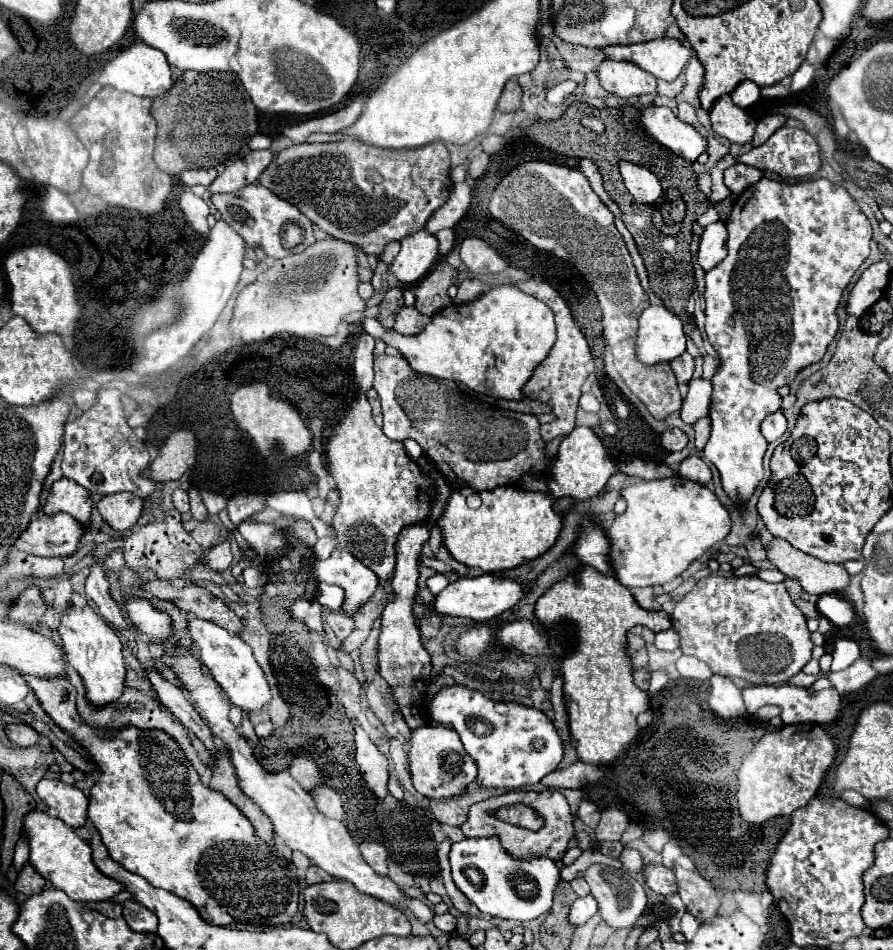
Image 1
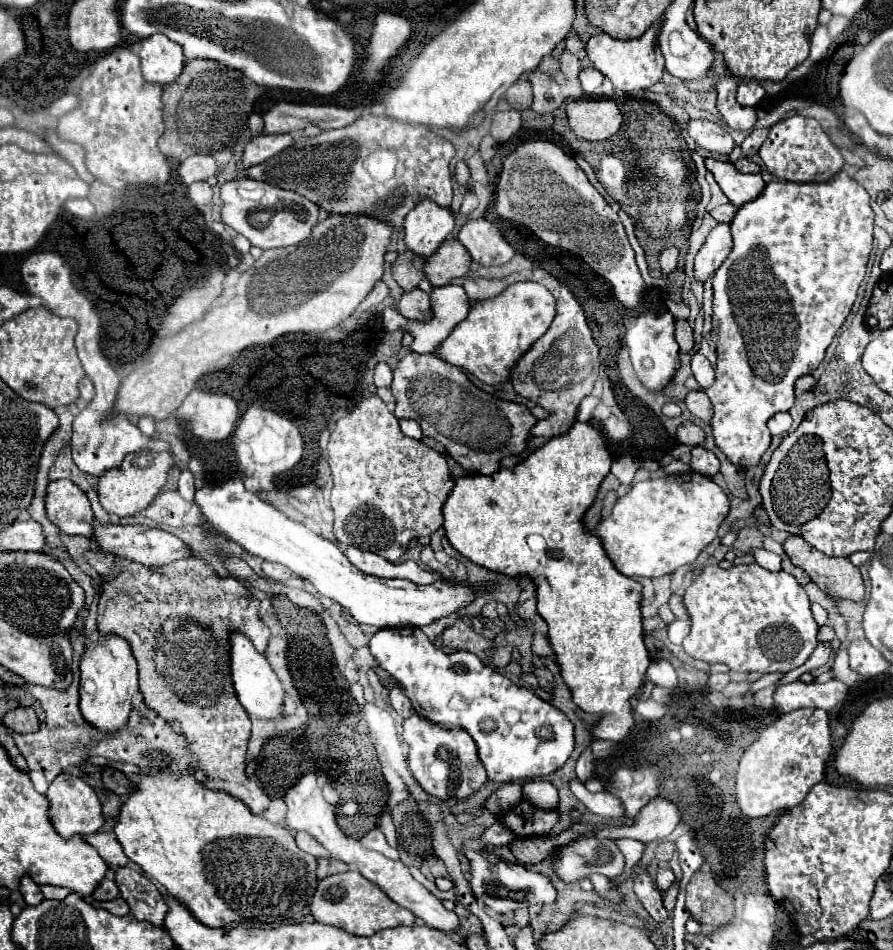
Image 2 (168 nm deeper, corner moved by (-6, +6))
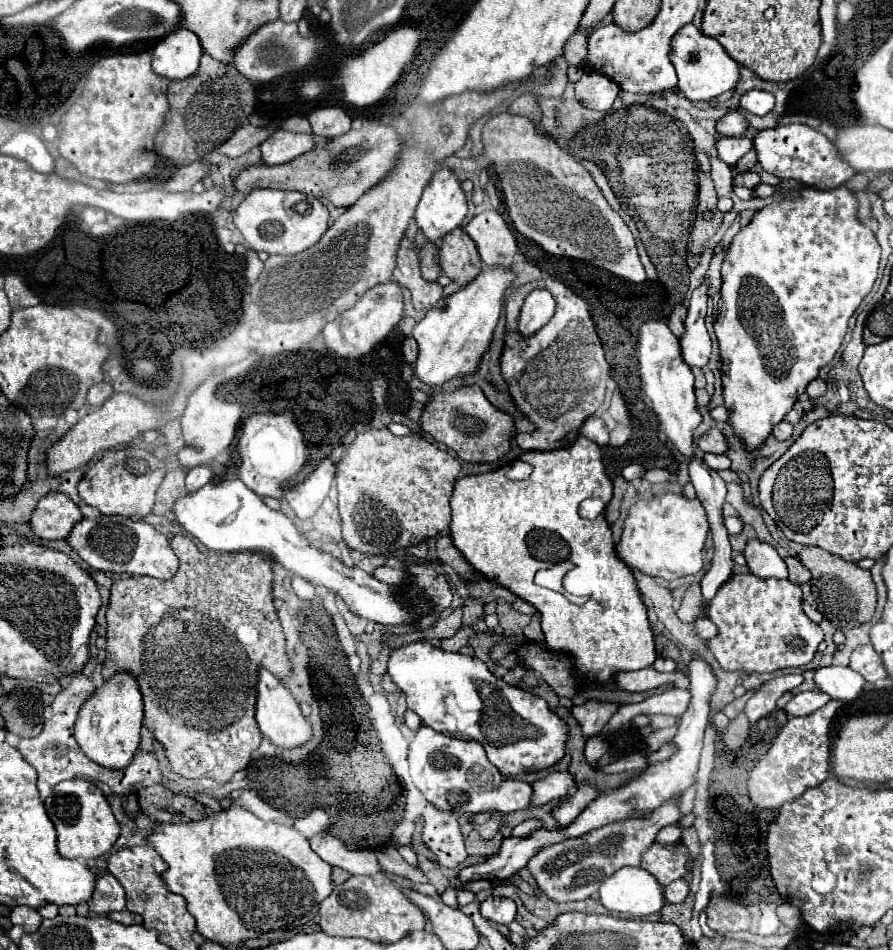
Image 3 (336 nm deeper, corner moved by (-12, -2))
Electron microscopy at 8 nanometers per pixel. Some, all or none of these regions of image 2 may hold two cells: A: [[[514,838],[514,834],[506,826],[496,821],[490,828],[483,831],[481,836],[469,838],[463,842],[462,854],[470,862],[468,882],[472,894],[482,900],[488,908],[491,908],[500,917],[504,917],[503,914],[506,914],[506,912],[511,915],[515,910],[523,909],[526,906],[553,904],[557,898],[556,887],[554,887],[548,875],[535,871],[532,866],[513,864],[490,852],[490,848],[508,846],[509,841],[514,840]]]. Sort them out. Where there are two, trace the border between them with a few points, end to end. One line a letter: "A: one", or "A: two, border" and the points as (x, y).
A: one

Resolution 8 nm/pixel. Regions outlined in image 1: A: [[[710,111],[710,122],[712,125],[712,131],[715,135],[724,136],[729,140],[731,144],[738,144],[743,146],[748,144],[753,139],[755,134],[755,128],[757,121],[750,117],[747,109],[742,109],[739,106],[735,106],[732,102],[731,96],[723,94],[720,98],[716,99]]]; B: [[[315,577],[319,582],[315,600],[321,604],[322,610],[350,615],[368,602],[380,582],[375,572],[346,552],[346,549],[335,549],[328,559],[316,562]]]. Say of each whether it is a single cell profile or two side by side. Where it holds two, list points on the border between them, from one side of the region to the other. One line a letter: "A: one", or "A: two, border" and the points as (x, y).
A: one
B: two, border (318, 581), (336, 583), (342, 589), (345, 596), (342, 607), (344, 611)

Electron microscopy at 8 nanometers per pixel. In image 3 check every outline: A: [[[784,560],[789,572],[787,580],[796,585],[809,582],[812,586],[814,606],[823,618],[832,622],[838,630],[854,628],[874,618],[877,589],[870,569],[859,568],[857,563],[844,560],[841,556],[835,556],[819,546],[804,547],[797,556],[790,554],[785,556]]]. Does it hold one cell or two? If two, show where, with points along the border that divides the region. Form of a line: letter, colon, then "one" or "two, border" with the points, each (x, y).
A: two, border (797, 556), (810, 572), (809, 581)

